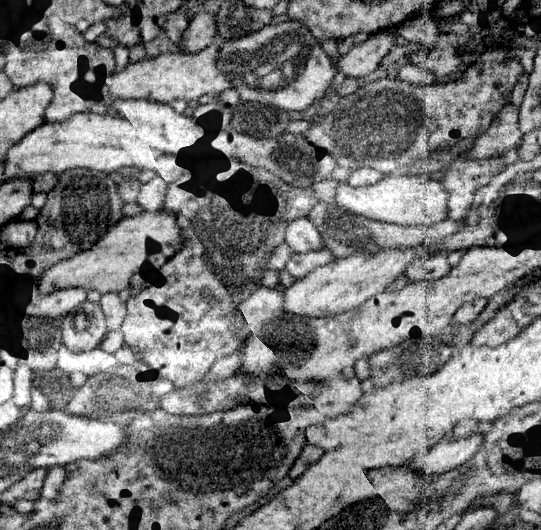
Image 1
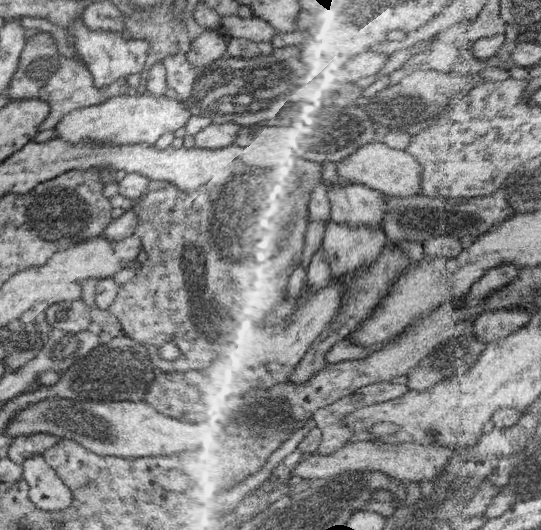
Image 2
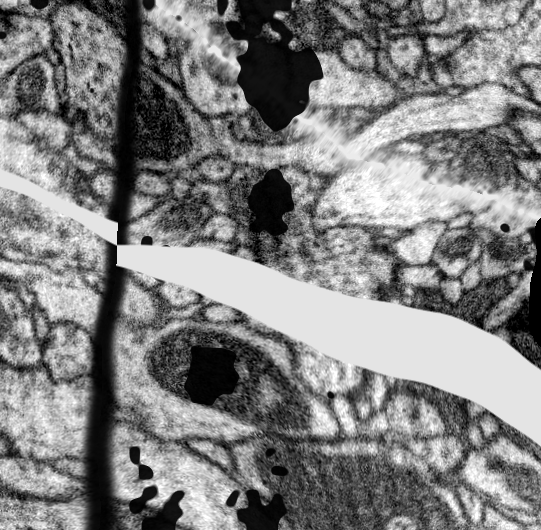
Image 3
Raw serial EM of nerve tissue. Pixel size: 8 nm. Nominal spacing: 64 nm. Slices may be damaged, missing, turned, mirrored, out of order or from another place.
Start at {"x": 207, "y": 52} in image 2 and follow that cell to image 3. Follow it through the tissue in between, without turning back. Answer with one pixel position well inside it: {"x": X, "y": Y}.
{"x": 353, "y": 53}

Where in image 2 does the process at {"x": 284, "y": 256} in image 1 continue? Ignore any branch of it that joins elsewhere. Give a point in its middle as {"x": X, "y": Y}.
{"x": 319, "y": 208}

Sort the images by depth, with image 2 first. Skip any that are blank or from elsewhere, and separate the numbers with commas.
2, 1, 3

